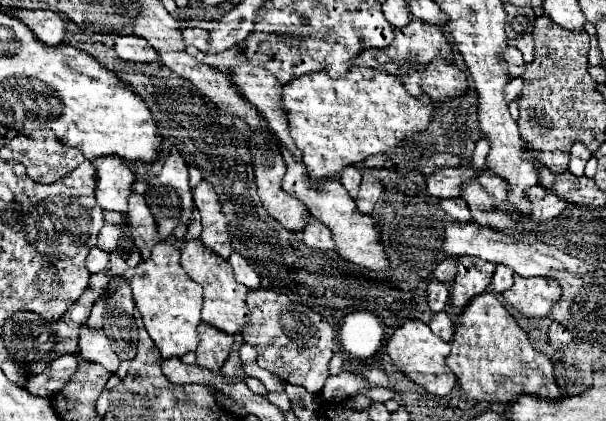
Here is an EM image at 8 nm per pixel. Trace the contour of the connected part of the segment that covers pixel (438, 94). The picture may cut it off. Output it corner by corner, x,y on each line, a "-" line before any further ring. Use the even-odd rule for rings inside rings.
442,58
432,60
430,64
426,64
426,68
414,74
400,76
400,80
410,94
414,96
428,94
434,100
460,96
468,88
464,72
456,64

